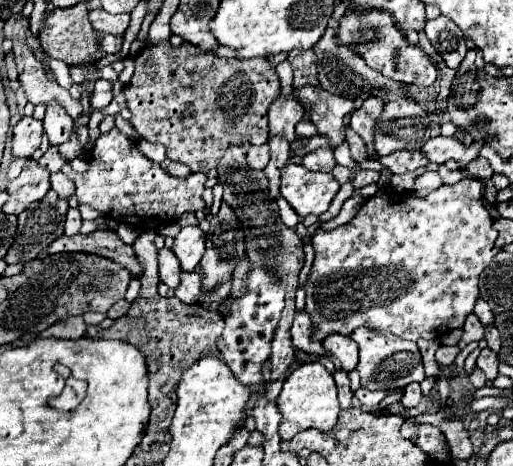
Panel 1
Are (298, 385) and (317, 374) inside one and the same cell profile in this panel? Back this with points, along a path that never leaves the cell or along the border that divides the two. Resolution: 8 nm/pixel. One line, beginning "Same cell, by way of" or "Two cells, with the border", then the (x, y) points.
Same cell, by way of (309, 382)

